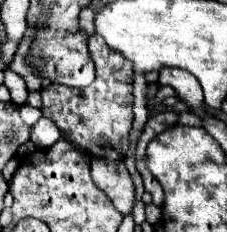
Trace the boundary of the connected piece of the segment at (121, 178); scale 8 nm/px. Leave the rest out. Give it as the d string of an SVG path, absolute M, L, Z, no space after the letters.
M91 160L93 182L111 198L121 214L129 214L133 206L133 180L123 160Z

